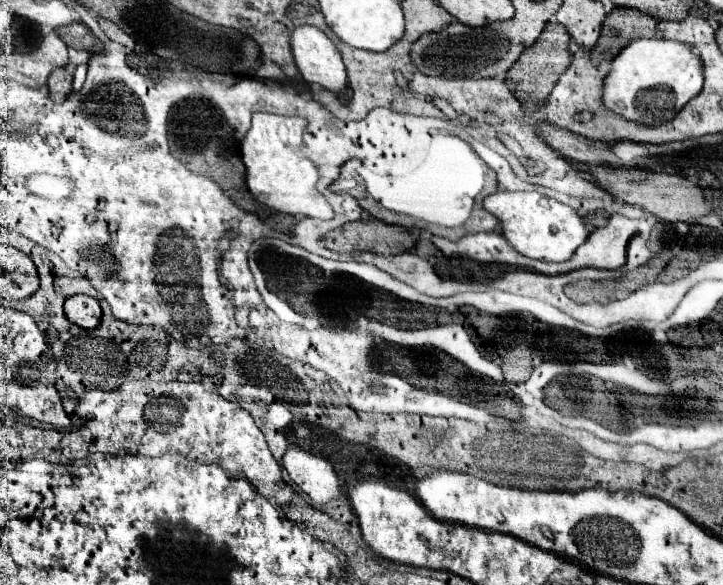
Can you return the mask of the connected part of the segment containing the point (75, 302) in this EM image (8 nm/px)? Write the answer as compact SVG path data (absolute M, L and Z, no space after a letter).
M88 295L68 297L64 303L64 313L74 325L84 327L84 329L94 329L102 319L100 303Z

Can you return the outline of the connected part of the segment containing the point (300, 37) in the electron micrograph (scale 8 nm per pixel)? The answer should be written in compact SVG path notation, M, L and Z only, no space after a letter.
M298 25L290 35L292 55L308 83L318 83L328 91L346 87L346 69L336 45L314 25Z

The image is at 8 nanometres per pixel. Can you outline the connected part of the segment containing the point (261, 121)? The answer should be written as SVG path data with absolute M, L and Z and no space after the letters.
M254 113L252 127L242 139L242 161L246 165L246 185L256 201L274 211L288 215L304 215L330 219L334 209L326 197L316 189L318 169L302 155L302 133L308 121L304 117L282 117L270 113Z

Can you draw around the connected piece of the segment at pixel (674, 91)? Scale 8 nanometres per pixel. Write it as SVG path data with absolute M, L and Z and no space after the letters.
M662 37L636 39L612 61L612 69L604 83L604 105L630 121L660 125L670 121L702 91L702 81L702 61L688 43Z

